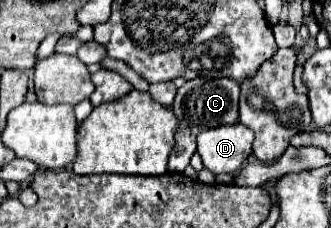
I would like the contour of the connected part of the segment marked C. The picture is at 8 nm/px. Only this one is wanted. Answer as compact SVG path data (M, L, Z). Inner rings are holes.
M197 77L187 81L183 87L179 87L177 97L173 101L173 111L179 117L179 129L175 135L175 147L169 157L169 173L183 173L185 167L191 161L191 155L195 153L195 137L205 131L213 129L219 125L229 125L239 121L237 113L237 103L239 103L239 85L233 83L233 79L207 79L207 77Z

